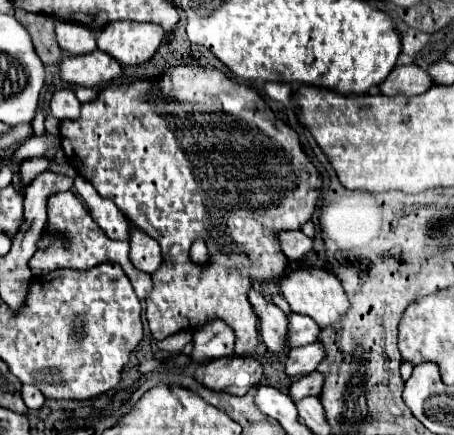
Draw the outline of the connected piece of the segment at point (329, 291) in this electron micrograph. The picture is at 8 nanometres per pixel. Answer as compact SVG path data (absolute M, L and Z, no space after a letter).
M298 267L286 273L280 279L280 293L288 301L290 309L294 313L302 313L312 317L318 325L330 325L342 319L342 315L348 311L350 303L346 299L346 293L342 289L342 283L326 269L320 267Z

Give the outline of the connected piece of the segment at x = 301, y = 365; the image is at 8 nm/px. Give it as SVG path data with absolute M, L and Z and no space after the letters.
M312 343L312 345L308 345L308 347L292 349L292 351L288 353L288 361L286 361L284 373L286 373L290 379L308 375L308 373L316 371L316 367L318 367L318 363L322 361L322 357L324 357L324 349L322 349L320 343Z

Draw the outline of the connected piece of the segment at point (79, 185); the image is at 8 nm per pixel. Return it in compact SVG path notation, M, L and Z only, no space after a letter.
M82 175L74 179L74 187L84 199L92 219L102 227L102 231L114 239L114 241L126 241L128 239L128 221L126 217L118 211L118 207L110 199L102 199L98 191L88 183Z

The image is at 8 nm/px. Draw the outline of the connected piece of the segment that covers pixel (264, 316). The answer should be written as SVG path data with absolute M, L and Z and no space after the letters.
M258 289L248 293L248 301L256 307L256 317L260 321L260 337L270 351L284 351L284 335L288 319L286 315L270 303Z

